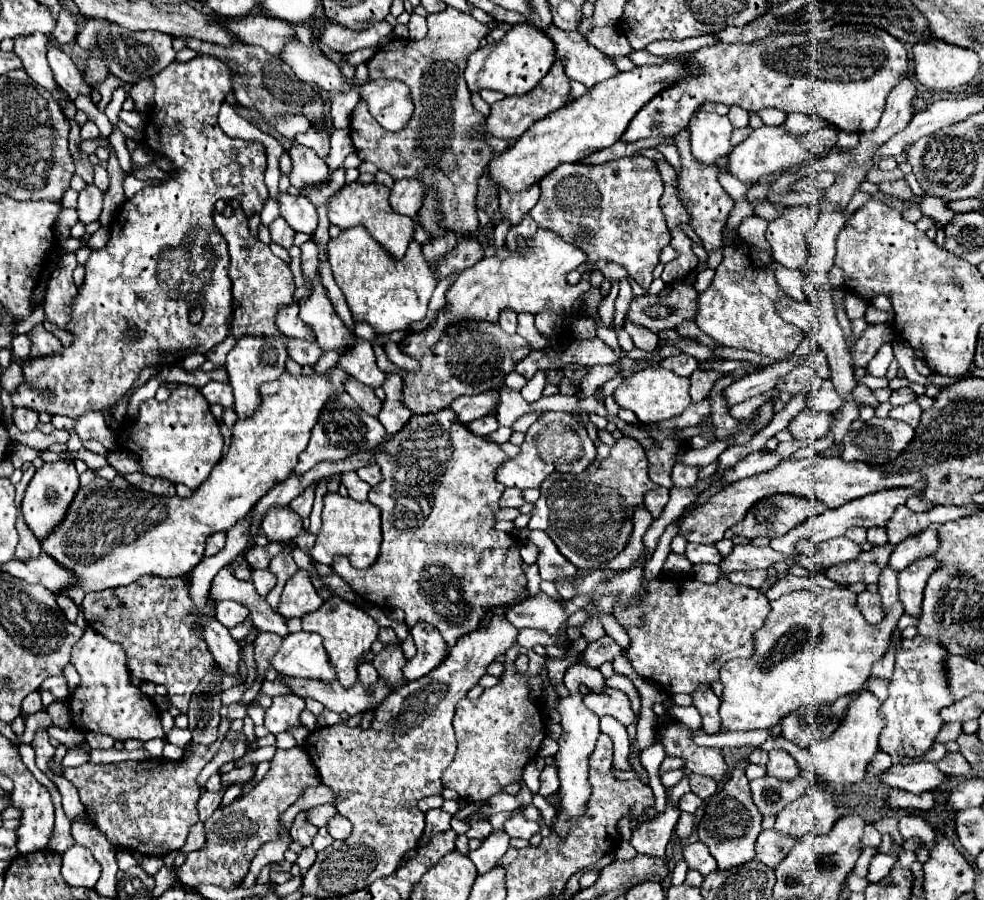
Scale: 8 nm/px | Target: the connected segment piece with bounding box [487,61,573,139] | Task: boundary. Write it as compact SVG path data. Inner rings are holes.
M555 61L553 67L549 69L549 73L529 93L509 95L503 101L491 105L491 115L487 117L487 131L495 137L519 139L533 121L539 121L539 119L547 117L549 113L565 107L565 103L569 103L571 99L573 99L571 97L571 81L567 79L567 75L563 71L563 61Z

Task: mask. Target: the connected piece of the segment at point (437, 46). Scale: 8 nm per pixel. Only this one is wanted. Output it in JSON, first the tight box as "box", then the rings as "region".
{"box":[351,7,493,239],"region":[[[447,7],[441,13],[427,15],[427,25],[429,25],[429,33],[423,41],[393,39],[391,43],[379,47],[375,57],[367,63],[371,79],[391,77],[407,83],[415,103],[415,113],[411,121],[405,125],[403,131],[395,131],[395,133],[385,131],[369,113],[367,103],[361,101],[353,109],[351,139],[361,161],[375,163],[379,171],[387,171],[391,177],[415,177],[423,183],[423,207],[415,215],[415,221],[431,235],[431,239],[445,235],[449,231],[455,233],[457,239],[461,239],[463,235],[471,235],[471,239],[477,239],[477,229],[479,229],[479,219],[475,209],[477,179],[485,173],[485,165],[491,159],[493,149],[489,145],[491,135],[485,131],[485,117],[479,111],[475,111],[471,105],[471,91],[467,89],[463,71],[469,55],[475,49],[479,49],[479,41],[487,35],[489,27],[475,21],[471,15],[455,11],[453,7]]]}

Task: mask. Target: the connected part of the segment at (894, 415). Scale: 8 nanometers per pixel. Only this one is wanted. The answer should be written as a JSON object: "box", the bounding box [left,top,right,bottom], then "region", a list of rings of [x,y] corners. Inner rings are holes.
{"box":[889,401,921,427],"region":[[[911,401],[911,403],[907,403],[907,405],[901,405],[901,407],[893,407],[893,409],[889,411],[889,417],[891,417],[891,419],[905,421],[905,423],[911,425],[911,427],[917,427],[919,415],[921,415],[921,409],[919,409],[919,405],[917,405],[915,401]]]}

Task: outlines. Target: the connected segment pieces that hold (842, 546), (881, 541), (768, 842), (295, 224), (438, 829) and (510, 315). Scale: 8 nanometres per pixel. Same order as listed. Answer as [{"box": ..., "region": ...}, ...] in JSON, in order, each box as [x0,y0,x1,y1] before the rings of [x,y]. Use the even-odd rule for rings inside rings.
[{"box":[797,537,861,569],"region":[[[835,537],[825,543],[811,543],[807,539],[801,539],[797,543],[797,549],[825,569],[839,565],[839,563],[849,563],[851,559],[855,559],[861,553],[861,547],[853,541],[849,541],[847,537]]]},{"box":[867,527,887,547],"region":[[[873,527],[867,531],[867,541],[875,547],[875,545],[887,545],[887,531],[883,527]]]},{"box":[755,829,795,869],"region":[[[773,829],[761,831],[761,835],[757,837],[757,847],[755,847],[757,859],[773,869],[787,857],[787,853],[791,851],[793,845],[795,845],[795,839],[777,835]]]},{"box":[279,193,317,235],"region":[[[281,193],[279,203],[281,203],[281,215],[293,227],[293,231],[313,235],[313,231],[317,229],[317,211],[305,197],[299,195],[291,197]]]},{"box":[425,807,451,837],"region":[[[441,807],[439,809],[431,809],[425,813],[427,815],[427,825],[425,825],[425,835],[431,837],[431,835],[439,835],[443,831],[449,831],[449,821],[451,821],[451,813],[443,811]]]},{"box":[499,311,517,333],"region":[[[503,311],[499,317],[499,325],[505,333],[515,333],[517,331],[517,315],[513,311]]]}]

